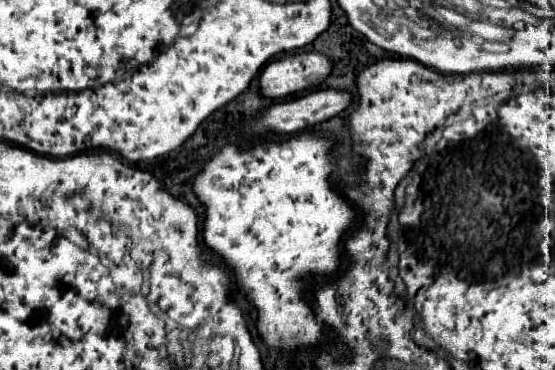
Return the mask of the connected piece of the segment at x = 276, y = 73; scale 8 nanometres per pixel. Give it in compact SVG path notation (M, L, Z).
M296 53L270 61L258 81L260 95L282 99L286 95L318 87L330 75L332 63L320 53Z

